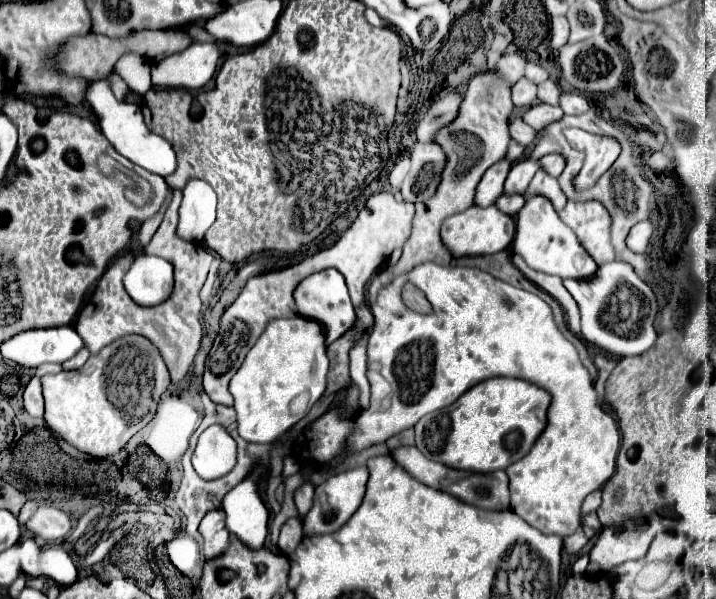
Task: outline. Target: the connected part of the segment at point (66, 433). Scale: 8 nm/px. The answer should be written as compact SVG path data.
M130 334L90 356L76 372L64 374L62 370L44 376L44 418L68 444L90 456L106 458L122 450L128 440L154 418L156 404L168 384L170 374L160 350L144 336Z

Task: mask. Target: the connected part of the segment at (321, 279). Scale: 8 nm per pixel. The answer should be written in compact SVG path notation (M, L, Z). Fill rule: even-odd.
M332 268L304 278L294 290L294 302L296 302L296 308L298 308L300 316L316 320L318 324L324 326L326 344L332 344L334 340L338 340L356 320L356 314L354 314L352 302L350 302L350 294L348 294L344 276L338 270L332 270Z

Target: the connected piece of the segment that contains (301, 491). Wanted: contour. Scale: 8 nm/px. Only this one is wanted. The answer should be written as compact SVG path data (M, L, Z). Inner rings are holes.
M304 482L296 490L296 506L298 506L300 516L304 516L304 510L310 510L310 506L313 504L314 492L314 484L310 484L310 482Z

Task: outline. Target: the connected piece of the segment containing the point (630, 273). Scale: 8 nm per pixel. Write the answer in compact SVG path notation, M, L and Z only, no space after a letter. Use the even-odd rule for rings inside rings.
M614 260L614 262L608 262L604 266L600 266L596 270L596 274L592 276L592 280L564 280L564 286L568 288L568 292L572 292L572 296L576 298L576 302L580 304L580 314L582 314L582 334L588 342L600 346L602 350L618 356L618 358L626 358L626 356L638 356L646 350L650 350L658 338L658 332L654 328L654 320L656 320L656 314L658 314L658 300L656 300L656 294L654 290L634 272L634 268L628 264L628 262L620 262L620 260ZM618 286L634 286L638 292L642 292L644 296L644 302L648 304L648 314L636 324L636 334L616 334L616 330L604 322L604 314L608 312L610 308L610 300L614 296L614 292L618 290Z

